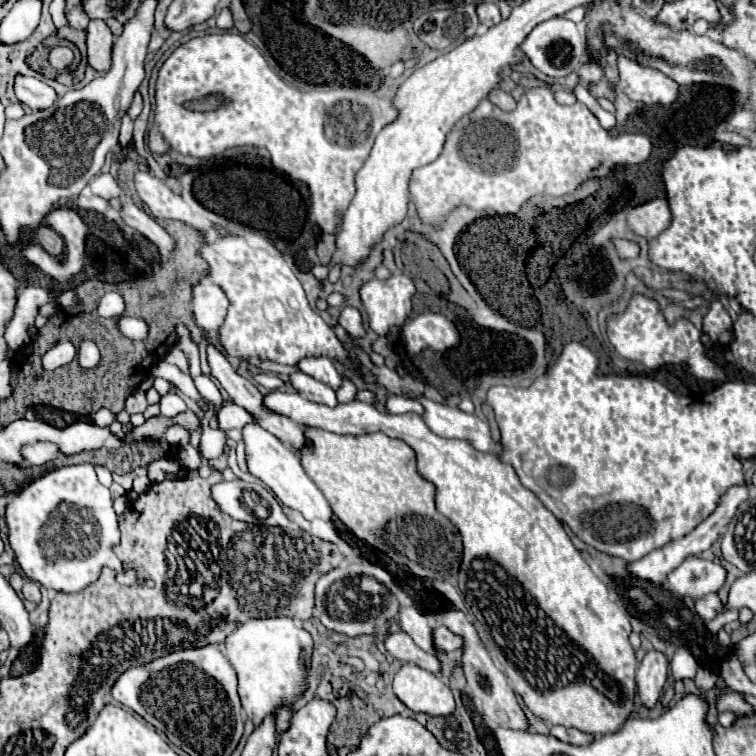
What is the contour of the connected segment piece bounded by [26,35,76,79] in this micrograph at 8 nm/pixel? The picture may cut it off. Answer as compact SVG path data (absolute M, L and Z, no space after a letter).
M50 35L50 37L46 37L46 39L44 39L44 41L42 41L34 51L32 51L32 55L26 59L28 67L30 67L30 69L34 69L36 73L40 73L42 77L54 79L54 77L56 77L56 69L50 65L50 61L48 61L48 53L50 53L56 45L76 47L74 43L70 43L70 41L66 41L66 39L58 37L58 35Z

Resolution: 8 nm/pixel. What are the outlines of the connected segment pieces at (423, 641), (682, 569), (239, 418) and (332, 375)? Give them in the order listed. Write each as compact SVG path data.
M400 601L398 623L400 623L400 627L416 641L416 645L420 645L426 653L434 653L434 655L440 655L440 653L442 653L442 651L436 649L436 645L434 645L432 627L430 627L430 623L428 623L426 613L422 613L420 609L416 609L412 603Z
M686 557L668 573L666 583L676 595L680 593L682 597L702 599L708 593L718 593L724 587L726 569L720 563L702 557Z
M232 399L222 401L222 405L218 409L218 427L224 429L224 431L230 431L230 429L242 431L246 425L252 425L256 421L258 419L256 419L254 413L250 413L244 407L236 405Z
M306 357L306 359L300 359L298 361L298 369L326 385L330 385L332 389L338 389L340 383L342 383L342 377L340 373L336 371L334 363L328 359L328 357Z

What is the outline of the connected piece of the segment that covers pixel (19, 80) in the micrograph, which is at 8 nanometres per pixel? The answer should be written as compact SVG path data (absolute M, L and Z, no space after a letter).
M16 77L16 97L20 99L20 103L28 105L32 111L42 111L42 109L50 109L58 95L52 87L48 87L44 81L34 79L34 77Z

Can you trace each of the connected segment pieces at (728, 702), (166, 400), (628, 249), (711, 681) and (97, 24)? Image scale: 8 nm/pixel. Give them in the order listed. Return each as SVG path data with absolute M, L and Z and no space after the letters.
M726 693L716 703L718 711L752 711L752 705L746 703L742 693Z
M171 384L172 391L160 399L160 411L162 411L162 415L176 415L176 413L180 413L180 411L186 409L186 403L178 397L175 385Z
M618 239L616 247L618 247L622 257L636 257L638 251L640 251L640 247L634 241L624 241L624 239Z
M698 667L698 673L696 673L694 681L696 681L696 687L698 687L698 689L710 691L710 689L716 685L718 675L716 675L714 671L708 671L708 669L704 669L704 667Z
M90 21L88 25L88 63L96 71L108 71L112 65L114 39L104 21Z

